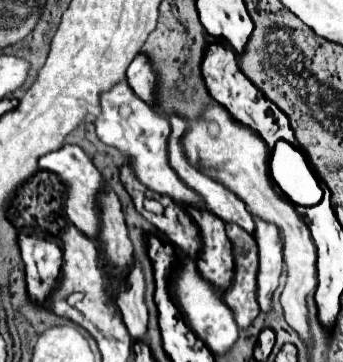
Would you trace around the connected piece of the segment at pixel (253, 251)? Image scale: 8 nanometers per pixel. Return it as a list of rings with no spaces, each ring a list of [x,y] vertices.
[[[225,224],[227,236],[233,244],[235,256],[235,276],[231,286],[225,290],[225,304],[233,310],[235,322],[239,328],[247,328],[259,316],[259,302],[257,302],[257,246],[253,236],[241,230],[237,224]]]

